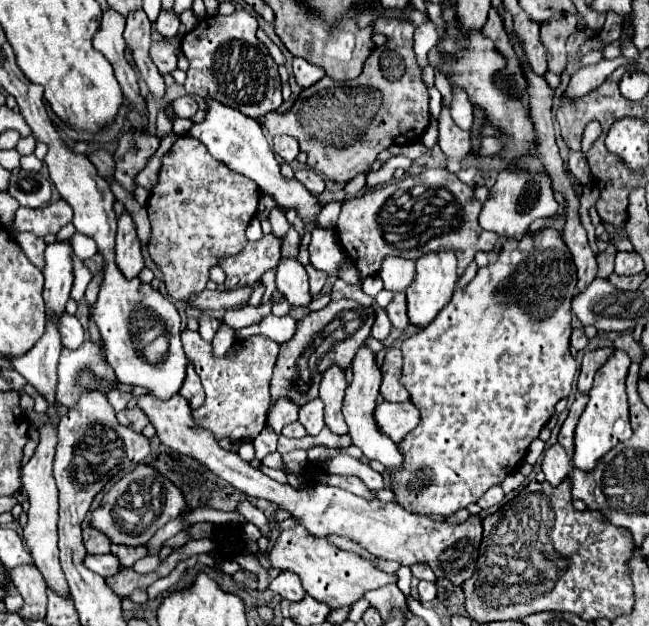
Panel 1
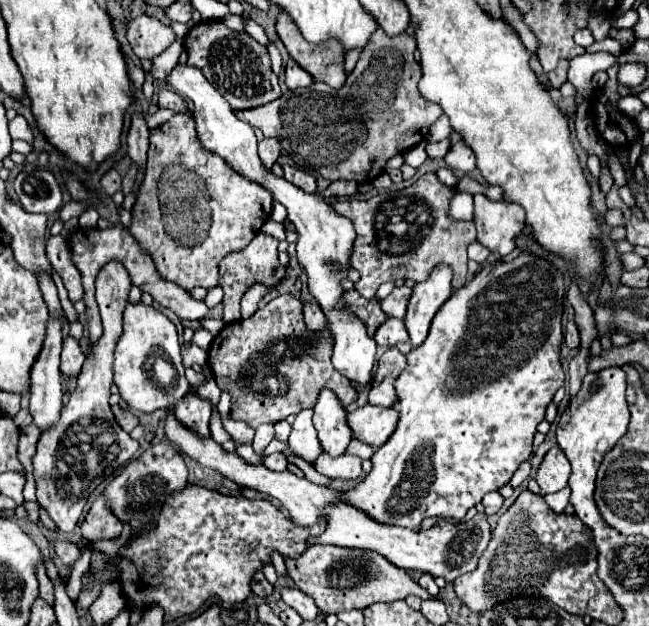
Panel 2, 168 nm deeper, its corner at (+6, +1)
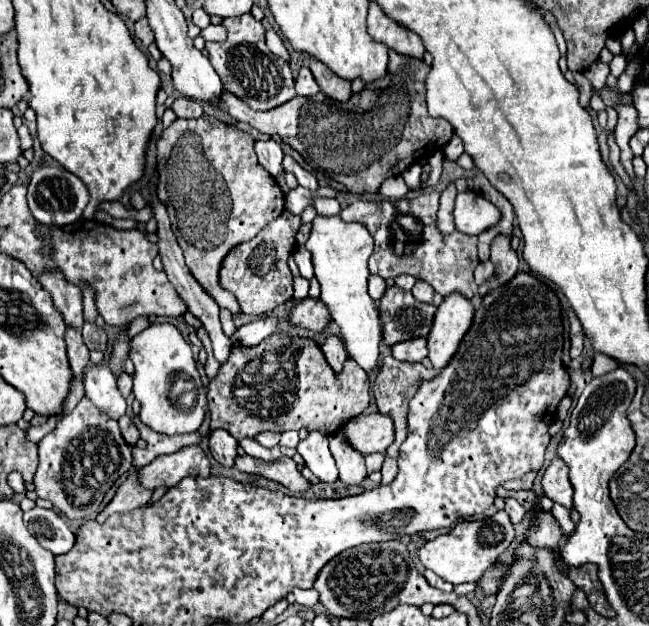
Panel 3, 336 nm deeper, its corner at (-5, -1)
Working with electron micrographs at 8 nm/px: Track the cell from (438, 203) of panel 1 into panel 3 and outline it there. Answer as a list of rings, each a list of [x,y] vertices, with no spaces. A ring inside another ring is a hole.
[[[427,192],[413,200],[355,200],[351,206],[339,212],[345,222],[363,224],[375,238],[375,250],[369,260],[371,274],[383,278],[395,278],[399,274],[411,274],[419,280],[429,282],[435,292],[449,296],[453,292],[463,294],[471,300],[478,293],[478,285],[473,280],[473,270],[479,264],[477,236],[463,232],[453,232],[443,236],[435,228],[435,216],[439,208],[439,194]]]

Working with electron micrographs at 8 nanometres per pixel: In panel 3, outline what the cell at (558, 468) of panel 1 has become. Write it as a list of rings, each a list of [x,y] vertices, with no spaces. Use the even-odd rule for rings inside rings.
[[[555,458],[545,470],[541,484],[547,498],[551,498],[553,502],[565,508],[573,508],[573,488],[571,488],[567,472],[569,472],[567,464],[561,458]]]

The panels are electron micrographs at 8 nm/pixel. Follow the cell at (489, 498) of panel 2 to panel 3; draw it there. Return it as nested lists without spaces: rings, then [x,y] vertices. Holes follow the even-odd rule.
[[[507,498],[505,510],[507,510],[507,514],[509,514],[509,518],[511,518],[513,524],[519,524],[525,518],[525,508],[517,500],[513,500],[513,498]]]

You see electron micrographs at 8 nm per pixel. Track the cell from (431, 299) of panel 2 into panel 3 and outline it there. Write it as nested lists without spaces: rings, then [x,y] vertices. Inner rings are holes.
[[[449,294],[443,304],[437,306],[435,322],[427,338],[429,360],[437,372],[451,362],[451,356],[455,356],[467,328],[471,328],[473,316],[473,304],[461,294]]]

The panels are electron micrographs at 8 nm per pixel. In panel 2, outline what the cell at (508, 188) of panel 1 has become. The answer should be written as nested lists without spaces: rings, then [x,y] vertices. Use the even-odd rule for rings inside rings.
[[[474,194],[474,224],[478,242],[490,252],[506,256],[516,248],[516,236],[524,230],[524,208]]]

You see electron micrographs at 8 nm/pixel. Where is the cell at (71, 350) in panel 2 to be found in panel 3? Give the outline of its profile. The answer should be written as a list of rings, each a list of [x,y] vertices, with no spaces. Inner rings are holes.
[[[91,364],[85,372],[85,396],[109,418],[119,420],[125,410],[127,403],[125,398],[121,396],[119,388],[117,388],[117,380],[113,376],[113,372],[105,366],[105,364]]]

